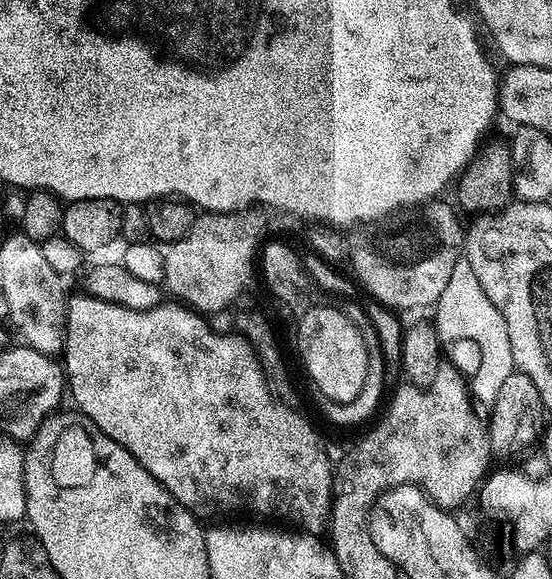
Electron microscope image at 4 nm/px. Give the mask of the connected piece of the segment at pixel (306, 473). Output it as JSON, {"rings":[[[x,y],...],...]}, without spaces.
{"rings":[[[80,292],[80,294],[71,294],[66,299],[66,314],[64,316],[64,336],[63,347],[61,351],[61,365],[65,371],[65,382],[69,387],[69,398],[76,402],[78,413],[83,414],[89,420],[93,420],[93,424],[97,424],[97,428],[101,428],[101,432],[105,432],[105,436],[109,436],[109,440],[117,440],[117,444],[121,444],[121,448],[125,448],[125,452],[129,452],[137,460],[137,464],[141,464],[141,468],[145,468],[145,472],[149,472],[149,476],[153,476],[161,483],[167,491],[172,494],[178,501],[200,520],[206,520],[214,510],[244,510],[247,514],[264,514],[267,518],[284,518],[287,522],[292,522],[295,528],[308,534],[316,536],[322,535],[328,529],[329,519],[331,517],[331,484],[333,481],[333,462],[327,459],[327,450],[323,447],[323,442],[319,439],[319,434],[292,408],[288,403],[278,401],[274,394],[267,386],[267,378],[263,375],[263,370],[259,366],[259,360],[255,357],[255,352],[247,342],[247,339],[238,333],[218,334],[217,331],[211,330],[211,326],[204,315],[182,305],[182,304],[160,304],[149,308],[148,310],[130,310],[129,308],[121,308],[117,304],[109,304],[100,298],[94,298],[92,294]]]}

